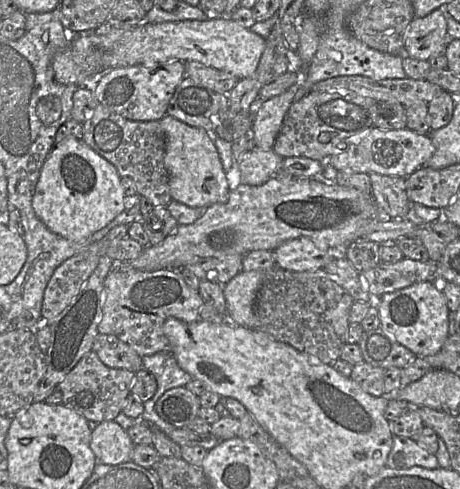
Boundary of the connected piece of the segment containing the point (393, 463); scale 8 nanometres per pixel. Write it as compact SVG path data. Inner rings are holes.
M393 435L393 446L386 466L393 469L408 469L413 466L435 469L439 464L436 455L420 447L415 439Z

